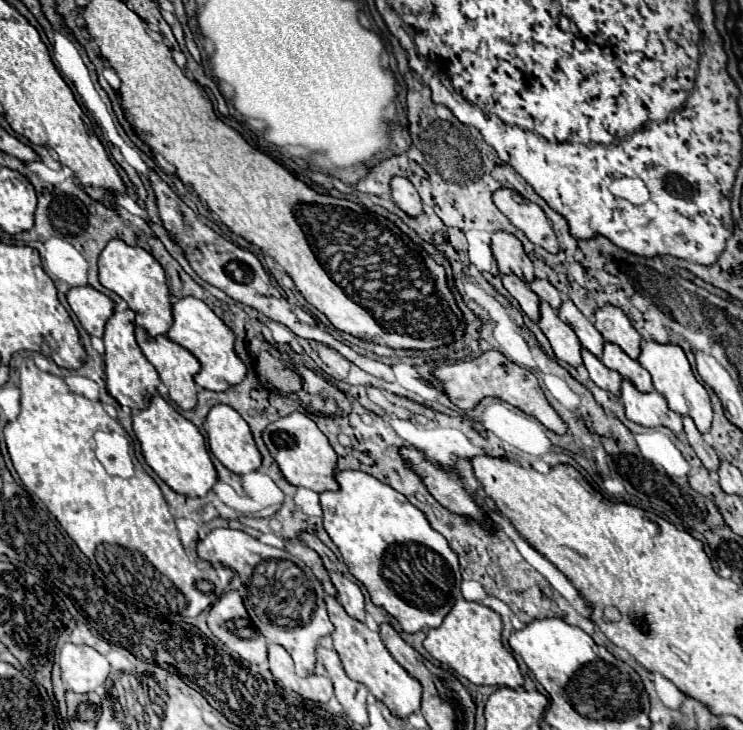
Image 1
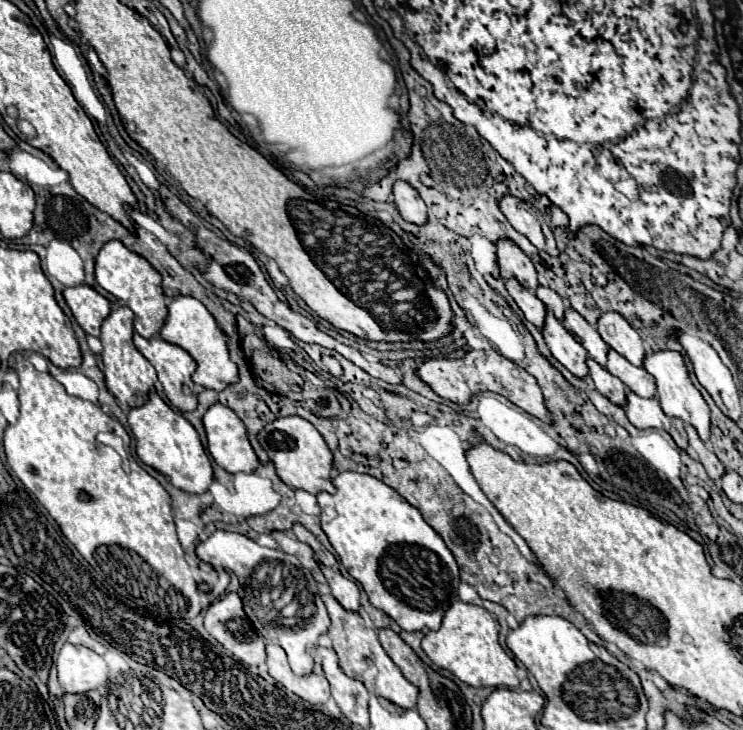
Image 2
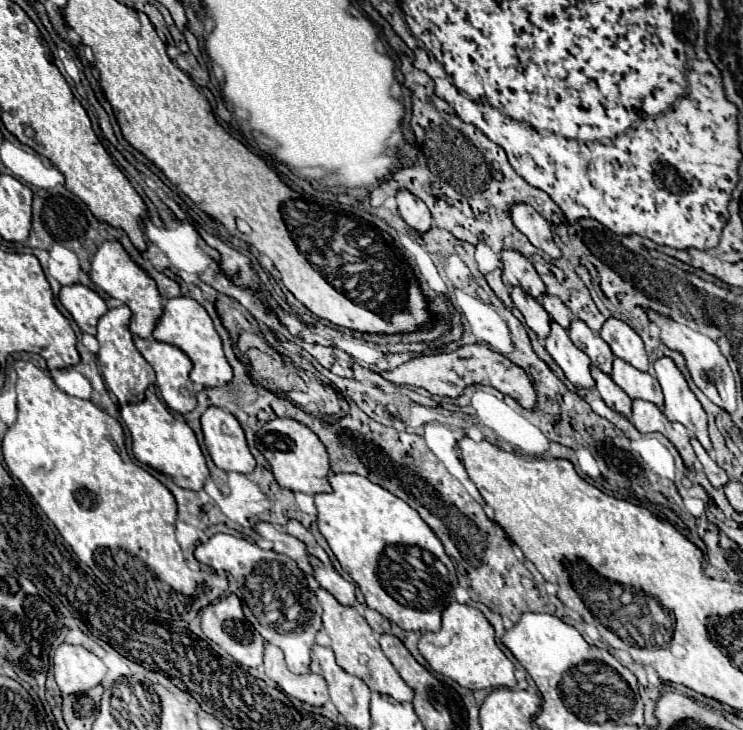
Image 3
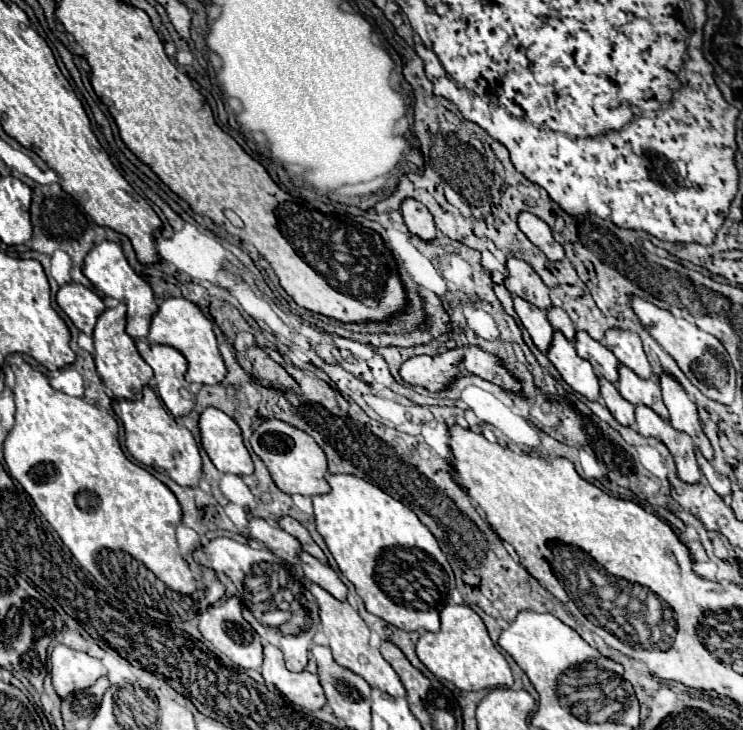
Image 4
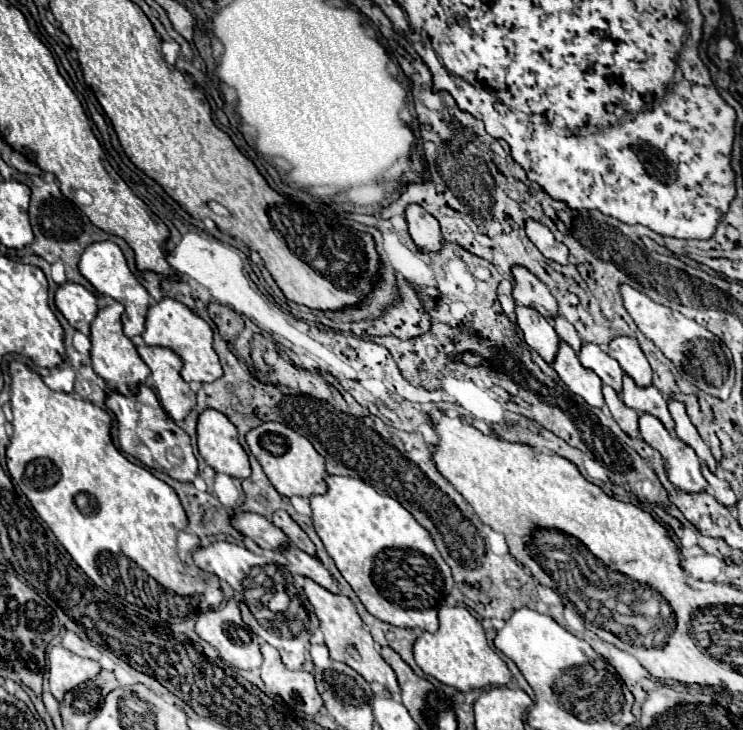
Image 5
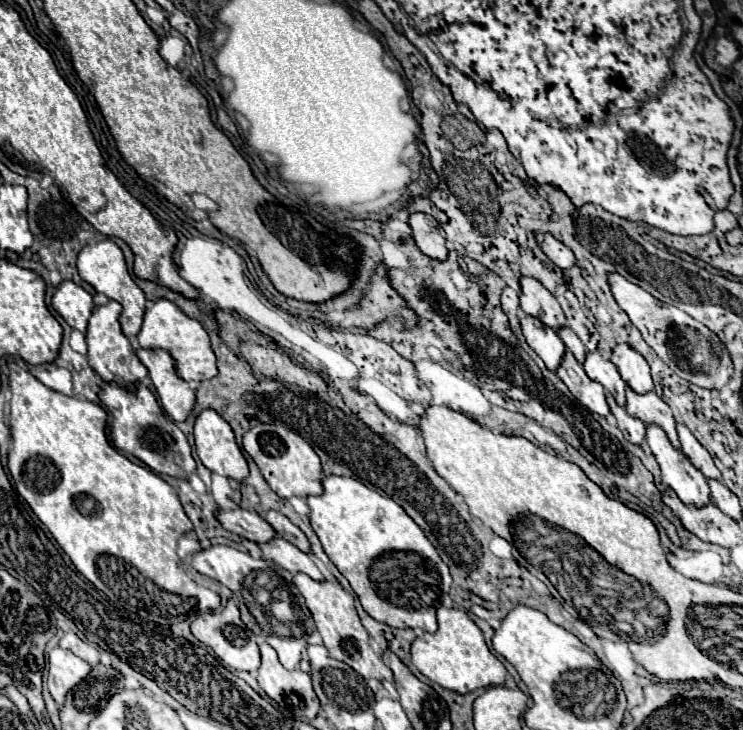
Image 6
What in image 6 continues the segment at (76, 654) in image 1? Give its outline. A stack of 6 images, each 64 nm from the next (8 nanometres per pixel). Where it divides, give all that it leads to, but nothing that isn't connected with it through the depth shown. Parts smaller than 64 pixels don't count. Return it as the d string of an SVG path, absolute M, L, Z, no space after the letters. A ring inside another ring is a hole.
M54 648L48 654L48 690L58 706L62 706L64 696L72 690L80 680L84 680L92 672L92 666L82 658L74 656L70 650Z

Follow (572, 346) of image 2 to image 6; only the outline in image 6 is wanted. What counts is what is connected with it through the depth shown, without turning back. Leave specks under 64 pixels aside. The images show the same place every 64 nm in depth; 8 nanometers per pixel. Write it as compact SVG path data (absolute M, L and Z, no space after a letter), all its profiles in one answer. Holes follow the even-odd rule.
M566 352L566 360L562 360L562 368L558 368L556 374L568 386L572 396L578 402L582 402L588 410L598 412L602 416L610 416L610 408L606 404L602 384L598 384L596 380L590 380L586 376L582 364L578 360L574 360L574 356L570 356L570 352Z

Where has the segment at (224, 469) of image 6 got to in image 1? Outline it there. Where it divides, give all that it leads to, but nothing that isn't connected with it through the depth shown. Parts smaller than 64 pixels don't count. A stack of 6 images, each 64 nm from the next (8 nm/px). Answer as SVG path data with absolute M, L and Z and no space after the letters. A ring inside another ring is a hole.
M218 404L210 410L208 418L206 418L206 432L208 432L208 442L210 442L210 450L212 454L232 472L236 474L250 474L254 470L258 470L262 466L262 454L258 452L258 446L252 438L250 426L246 424L246 420L230 406L226 404Z

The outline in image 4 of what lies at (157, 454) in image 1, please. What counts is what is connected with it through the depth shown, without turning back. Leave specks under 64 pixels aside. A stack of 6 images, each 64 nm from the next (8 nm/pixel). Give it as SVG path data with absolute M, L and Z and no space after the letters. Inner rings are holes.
M144 386L142 400L128 402L128 400L114 400L114 412L122 420L126 430L126 448L128 452L142 464L166 472L176 484L180 486L198 486L202 478L202 458L198 444L190 430L182 424L174 422L174 418L166 412L162 400L150 386Z

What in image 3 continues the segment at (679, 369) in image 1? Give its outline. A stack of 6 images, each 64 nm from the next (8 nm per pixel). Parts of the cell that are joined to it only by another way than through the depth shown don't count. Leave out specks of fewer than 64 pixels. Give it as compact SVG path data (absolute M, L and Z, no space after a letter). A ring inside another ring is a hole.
M662 356L652 362L652 368L664 392L664 416L672 422L684 424L688 432L692 432L700 440L700 444L710 452L712 444L708 438L706 412L696 394L690 390L676 362L668 356Z

